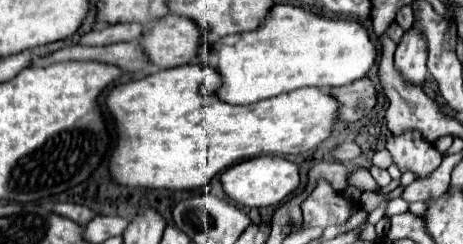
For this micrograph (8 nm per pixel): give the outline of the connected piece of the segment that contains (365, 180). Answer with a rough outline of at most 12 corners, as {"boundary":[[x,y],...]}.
{"boundary":[[354,168],[352,186],[376,192],[380,186],[366,168]]}

